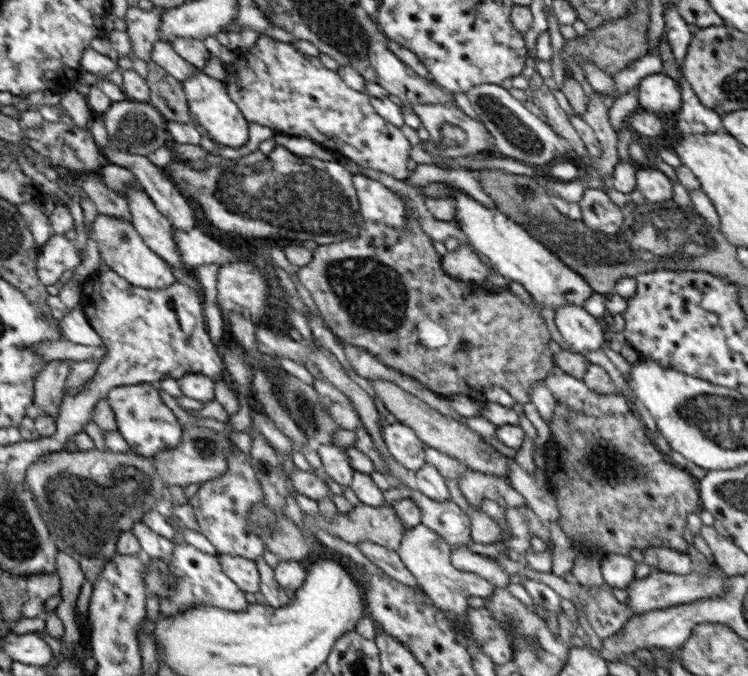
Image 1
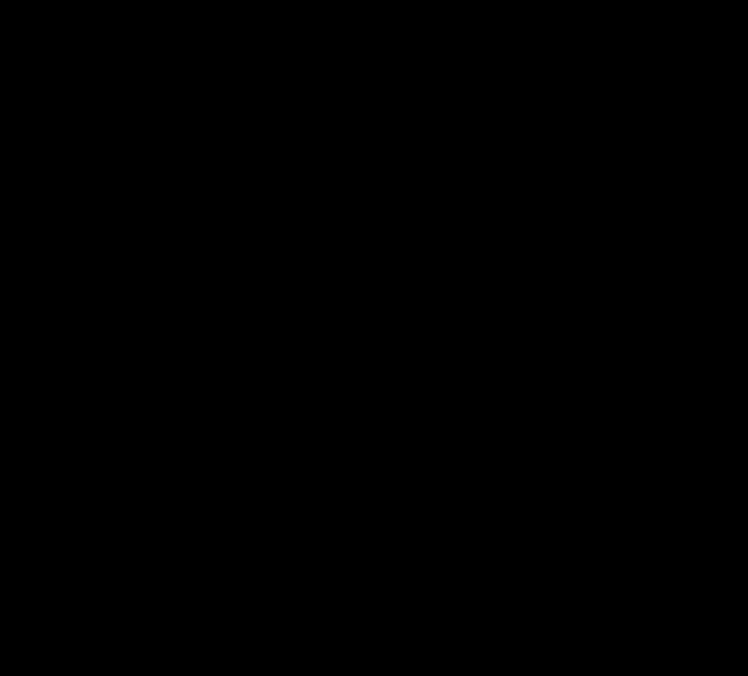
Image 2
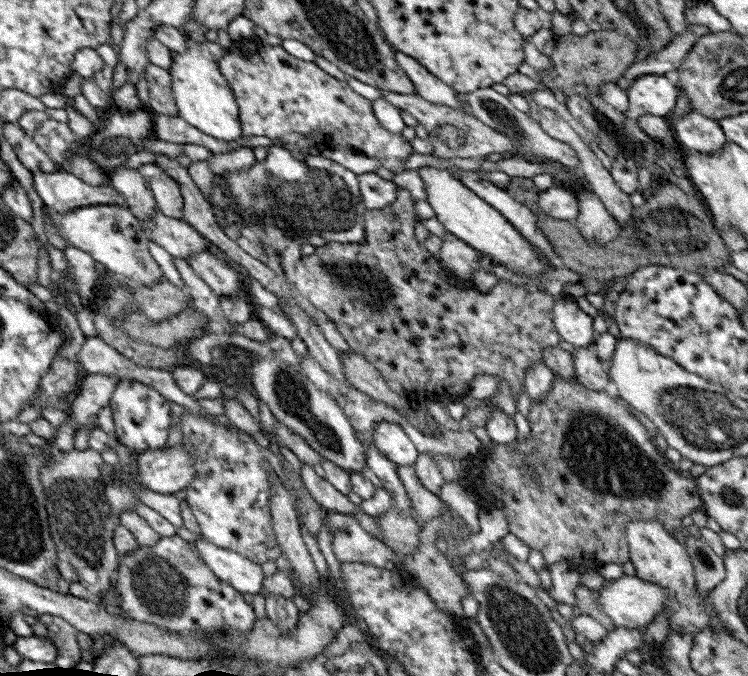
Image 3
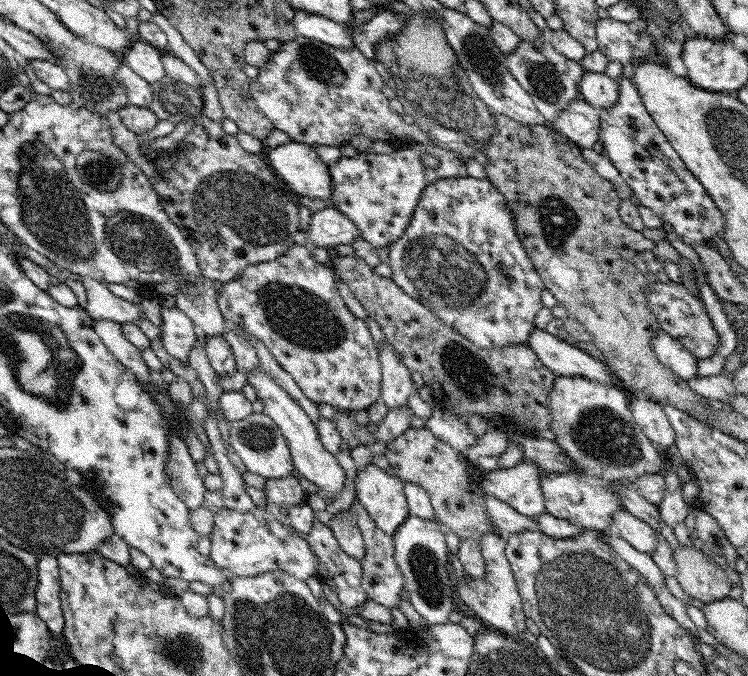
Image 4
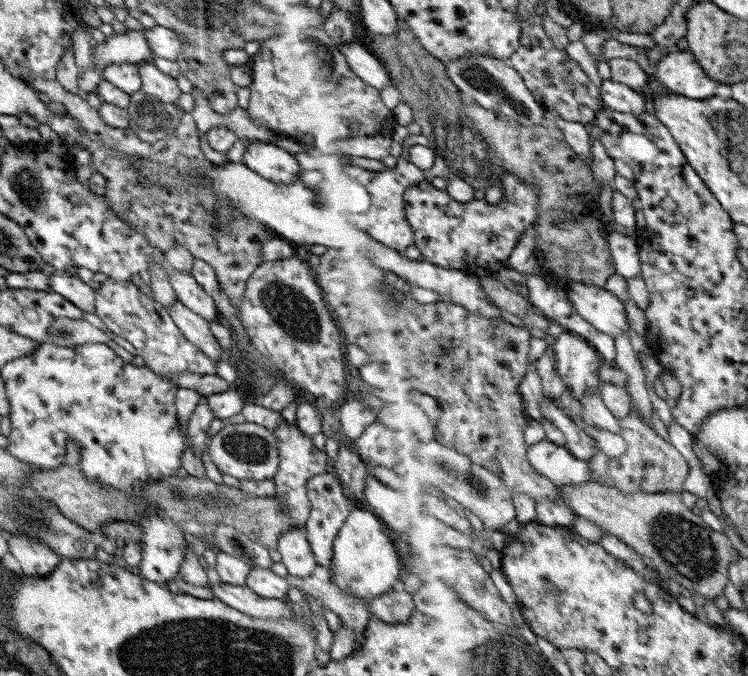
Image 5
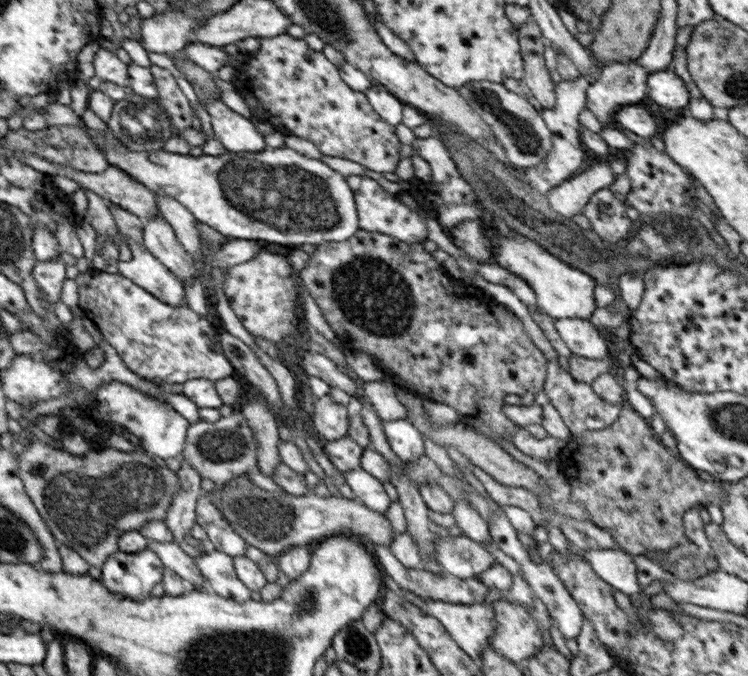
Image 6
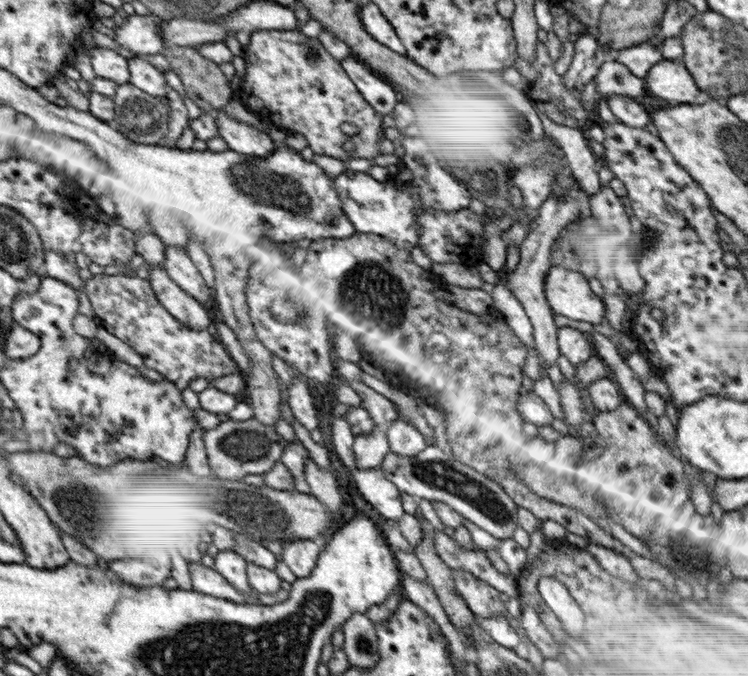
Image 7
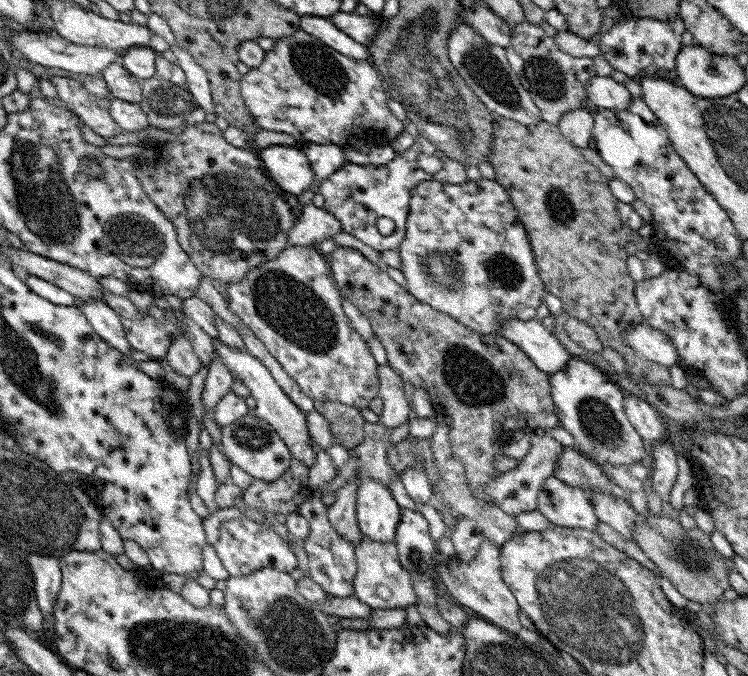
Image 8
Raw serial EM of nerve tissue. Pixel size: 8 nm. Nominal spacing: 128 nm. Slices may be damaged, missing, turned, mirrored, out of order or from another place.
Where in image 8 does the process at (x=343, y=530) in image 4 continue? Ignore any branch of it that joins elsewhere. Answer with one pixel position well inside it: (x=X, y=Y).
(x=342, y=514)

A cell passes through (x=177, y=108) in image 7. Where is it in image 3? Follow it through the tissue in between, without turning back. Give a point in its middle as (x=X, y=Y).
(x=160, y=83)

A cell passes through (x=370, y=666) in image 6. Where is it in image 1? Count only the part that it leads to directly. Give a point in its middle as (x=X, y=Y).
(x=355, y=661)

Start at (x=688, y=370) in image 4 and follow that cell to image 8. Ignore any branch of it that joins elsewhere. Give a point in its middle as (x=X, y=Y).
(x=652, y=344)

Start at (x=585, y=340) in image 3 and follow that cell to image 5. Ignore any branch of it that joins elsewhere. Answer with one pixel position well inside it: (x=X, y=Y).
(x=578, y=363)

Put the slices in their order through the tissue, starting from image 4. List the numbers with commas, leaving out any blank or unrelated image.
4, 8, 5, 7, 6, 1, 3

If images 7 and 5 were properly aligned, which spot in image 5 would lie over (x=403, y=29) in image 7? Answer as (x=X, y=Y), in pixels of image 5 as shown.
(x=407, y=26)

